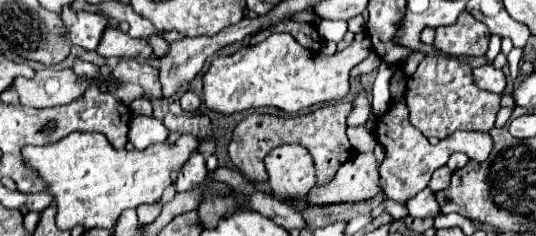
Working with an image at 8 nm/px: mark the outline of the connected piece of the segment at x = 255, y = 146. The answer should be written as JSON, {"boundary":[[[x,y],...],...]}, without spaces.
{"boundary":[[[335,102],[335,104],[325,104],[309,114],[301,114],[301,116],[293,116],[293,118],[283,118],[283,116],[273,116],[273,114],[249,114],[233,130],[233,138],[229,144],[231,162],[235,164],[237,170],[243,172],[243,176],[249,182],[265,184],[269,180],[265,162],[263,162],[265,156],[275,146],[301,144],[313,156],[317,186],[327,184],[329,180],[333,180],[337,168],[355,156],[355,148],[349,144],[349,140],[345,136],[347,116],[351,110],[353,110],[353,106],[349,102]]]}

